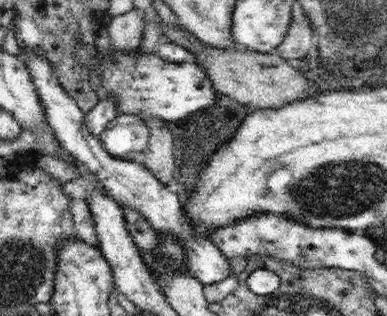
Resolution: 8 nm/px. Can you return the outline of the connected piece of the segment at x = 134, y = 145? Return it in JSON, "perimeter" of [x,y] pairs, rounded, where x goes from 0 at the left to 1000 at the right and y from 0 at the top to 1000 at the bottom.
{"perimeter":[[[302,364],[256,443],[269,472],[297,500],[313,506],[351,503],[351,491],[382,465],[388,402],[351,364]]]}

